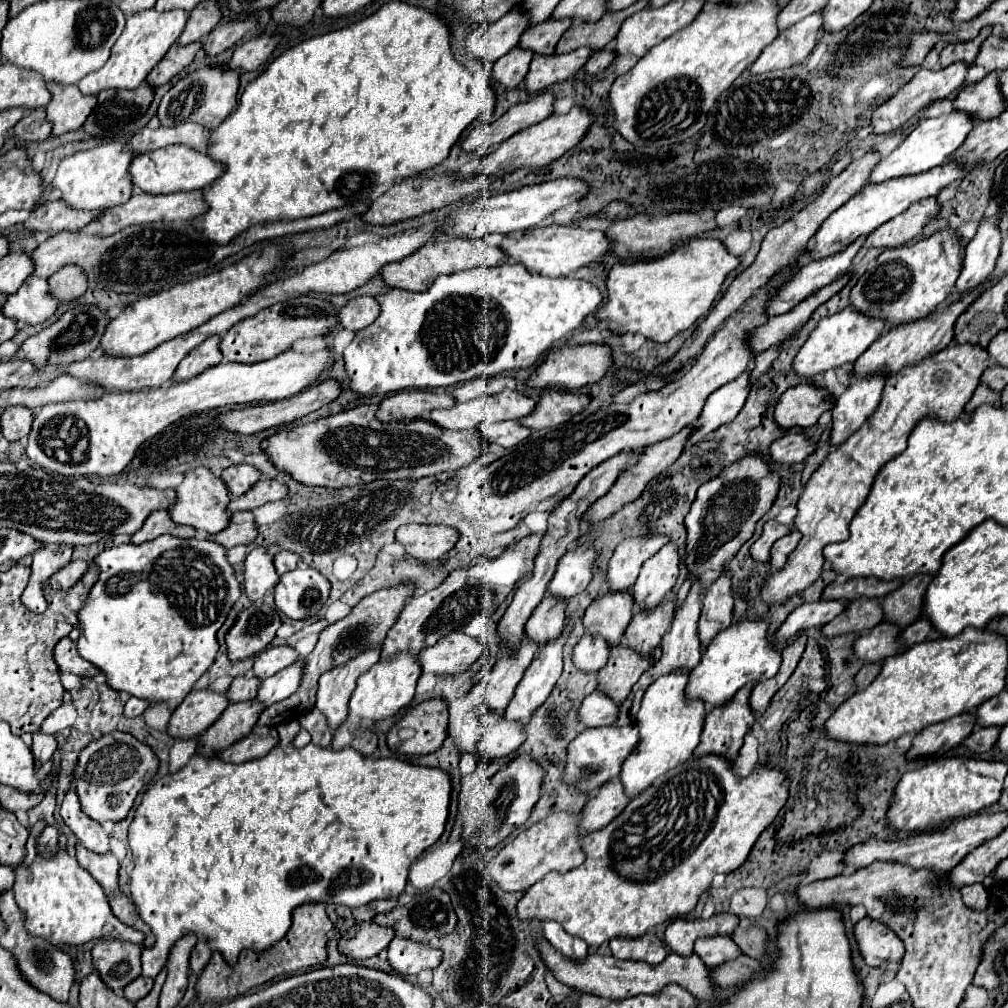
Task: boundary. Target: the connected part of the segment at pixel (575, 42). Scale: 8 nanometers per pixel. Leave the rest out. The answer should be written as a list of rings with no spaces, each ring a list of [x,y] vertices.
[[[637,1],[635,5],[631,5],[631,9],[623,9],[623,13],[605,13],[597,23],[573,25],[571,29],[567,29],[567,33],[563,33],[555,51],[567,53],[583,45],[589,45],[593,51],[607,47],[617,37],[623,21],[631,17],[635,11],[641,11],[645,7],[647,7],[647,1]]]

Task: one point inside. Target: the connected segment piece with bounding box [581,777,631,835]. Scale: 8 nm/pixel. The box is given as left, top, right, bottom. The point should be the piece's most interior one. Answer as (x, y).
(607, 803)

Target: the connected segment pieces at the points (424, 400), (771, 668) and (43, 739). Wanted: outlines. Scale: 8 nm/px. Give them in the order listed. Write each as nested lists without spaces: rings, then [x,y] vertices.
[[[399,391],[391,397],[385,397],[377,409],[377,417],[383,423],[389,421],[411,421],[427,419],[429,413],[437,407],[453,407],[455,401],[447,393],[433,391]]]
[[[743,619],[719,631],[715,639],[705,647],[699,665],[691,671],[687,685],[687,697],[703,699],[707,709],[725,705],[747,681],[761,681],[775,677],[781,665],[781,651],[767,639],[767,619]]]
[[[35,733],[33,735],[33,745],[31,745],[31,751],[35,755],[35,767],[39,769],[43,763],[51,761],[53,753],[57,751],[57,739],[55,735],[45,735],[45,733]]]

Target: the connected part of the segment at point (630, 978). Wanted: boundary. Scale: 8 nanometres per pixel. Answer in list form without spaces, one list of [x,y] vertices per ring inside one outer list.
[[[539,941],[539,945],[535,947],[547,969],[553,973],[553,977],[577,993],[589,993],[603,999],[625,999],[641,993],[659,993],[667,983],[677,983],[691,995],[695,995],[696,999],[713,999],[713,984],[708,984],[711,983],[710,968],[695,953],[689,957],[669,953],[659,965],[649,965],[645,961],[621,961],[615,959],[613,955],[599,955],[599,953],[587,955],[583,957],[583,961],[567,961],[567,957],[563,957],[547,941]]]

